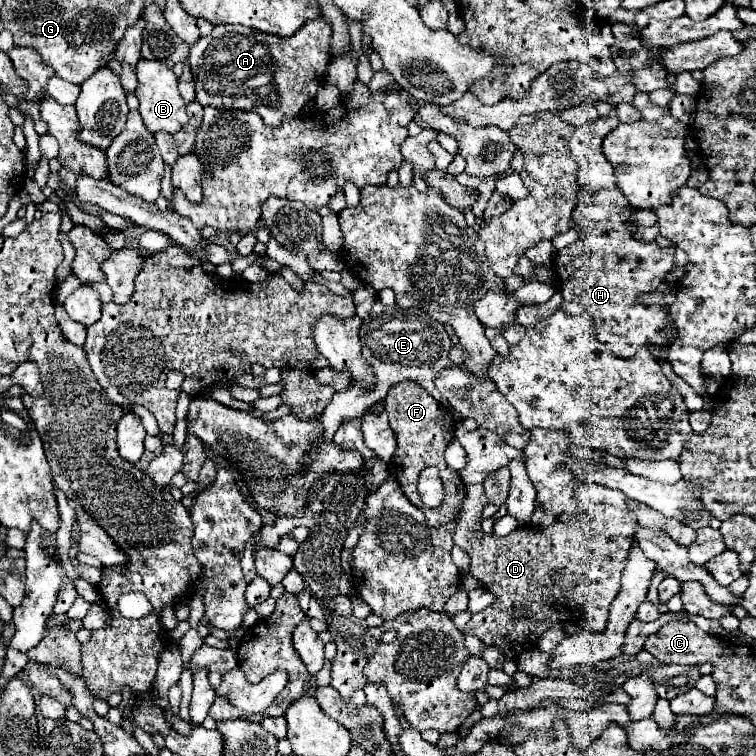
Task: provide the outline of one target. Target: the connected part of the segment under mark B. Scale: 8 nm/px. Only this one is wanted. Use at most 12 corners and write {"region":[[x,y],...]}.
{"region":[[156,60],[136,66],[148,132],[176,132],[186,102],[174,72]]}

